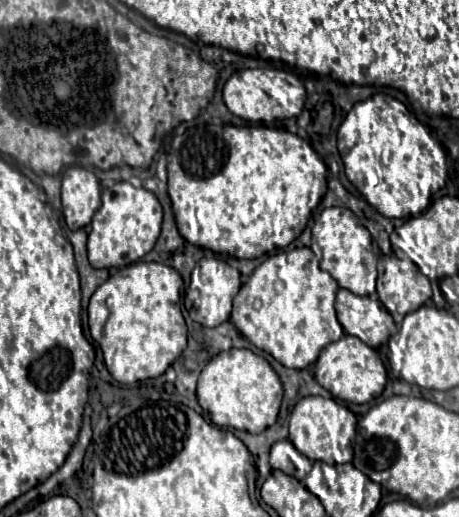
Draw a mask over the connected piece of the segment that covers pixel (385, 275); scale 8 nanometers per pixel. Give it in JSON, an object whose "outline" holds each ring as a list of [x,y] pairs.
{"outline":[[[394,254],[381,255],[377,263],[376,292],[389,313],[407,315],[425,305],[432,296],[429,279],[409,263]]]}

